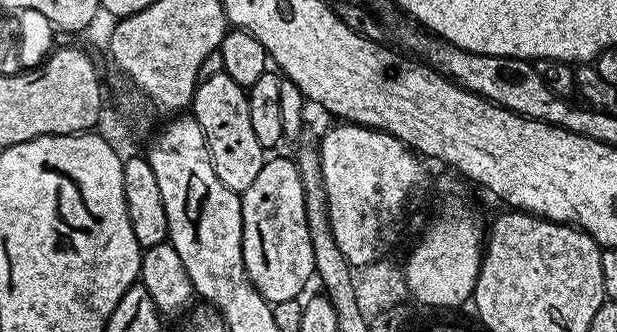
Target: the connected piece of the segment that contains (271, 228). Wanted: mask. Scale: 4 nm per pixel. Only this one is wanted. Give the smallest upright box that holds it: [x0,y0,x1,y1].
[240,156,316,305]

